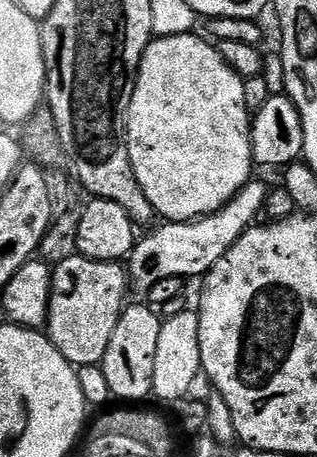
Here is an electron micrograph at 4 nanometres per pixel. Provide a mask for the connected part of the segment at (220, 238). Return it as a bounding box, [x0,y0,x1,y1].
[128,180,268,296]

